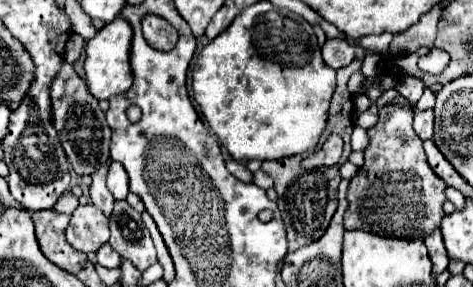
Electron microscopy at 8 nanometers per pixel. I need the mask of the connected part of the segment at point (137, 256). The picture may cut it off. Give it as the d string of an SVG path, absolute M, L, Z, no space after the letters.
M115 201L115 207L113 207L113 213L111 213L109 221L111 221L111 239L109 239L109 245L123 259L129 259L139 271L145 271L147 267L151 267L153 263L157 263L155 245L153 245L153 241L149 237L149 231L145 229L145 223L141 221L141 213L137 213L127 201Z

